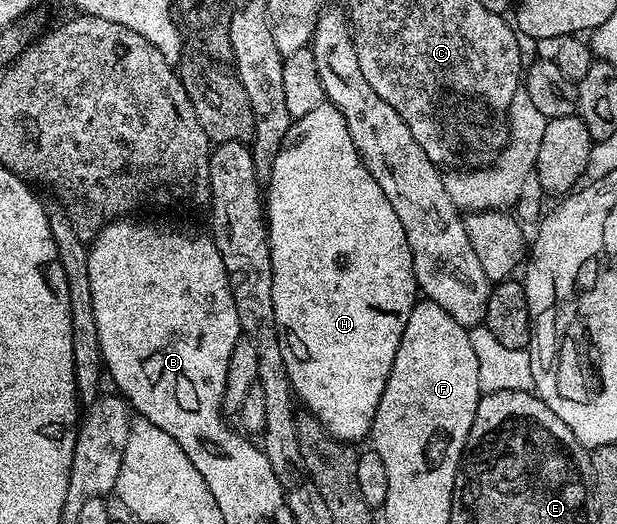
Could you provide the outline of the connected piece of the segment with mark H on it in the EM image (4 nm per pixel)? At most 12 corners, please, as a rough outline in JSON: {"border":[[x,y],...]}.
{"border":[[346,119],[264,188],[290,387],[367,439],[420,289]]}

